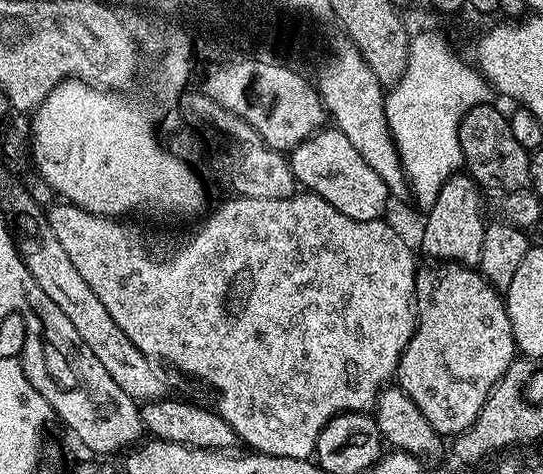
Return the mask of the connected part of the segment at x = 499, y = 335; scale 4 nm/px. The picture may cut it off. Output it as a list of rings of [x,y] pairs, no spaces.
[[[437,262],[422,265],[417,271],[415,309],[417,326],[411,340],[397,361],[396,385],[415,400],[415,408],[427,416],[427,424],[442,436],[458,436],[475,424],[480,409],[497,387],[518,353],[513,329],[502,291],[482,276],[480,269],[459,262]]]

